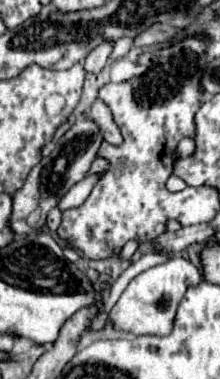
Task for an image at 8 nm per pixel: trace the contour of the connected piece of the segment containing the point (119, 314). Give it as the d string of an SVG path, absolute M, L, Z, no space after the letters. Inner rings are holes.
M172 258L170 262L144 270L134 280L130 280L124 294L120 296L114 310L110 312L110 318L118 326L118 330L124 330L124 332L166 336L172 332L178 304L184 298L188 286L198 286L202 280L204 280L202 272L190 260Z

